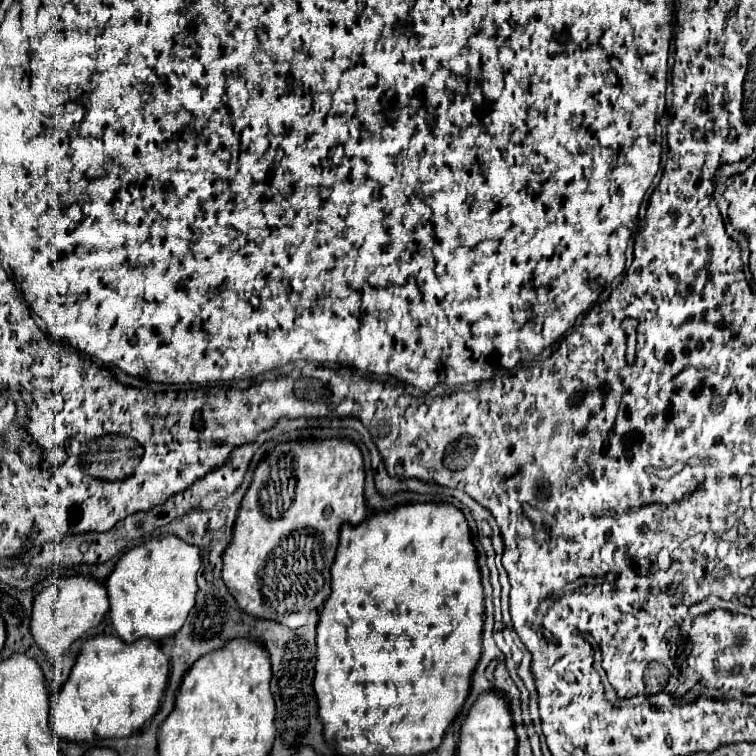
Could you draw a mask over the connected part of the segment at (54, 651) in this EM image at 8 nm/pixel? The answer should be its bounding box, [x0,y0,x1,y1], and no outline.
[30,576,110,670]

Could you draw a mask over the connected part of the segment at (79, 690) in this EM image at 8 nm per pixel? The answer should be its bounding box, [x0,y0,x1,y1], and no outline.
[49,636,170,742]

